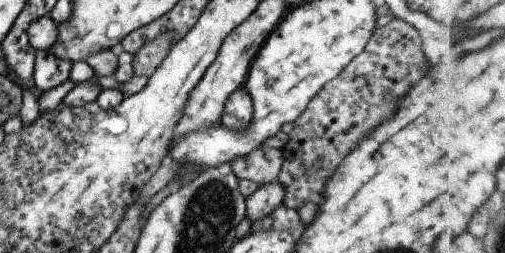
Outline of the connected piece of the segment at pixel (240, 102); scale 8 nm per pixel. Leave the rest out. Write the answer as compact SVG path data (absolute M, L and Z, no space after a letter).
M245 87L238 89L225 103L221 122L231 131L245 129L253 119L253 99Z

